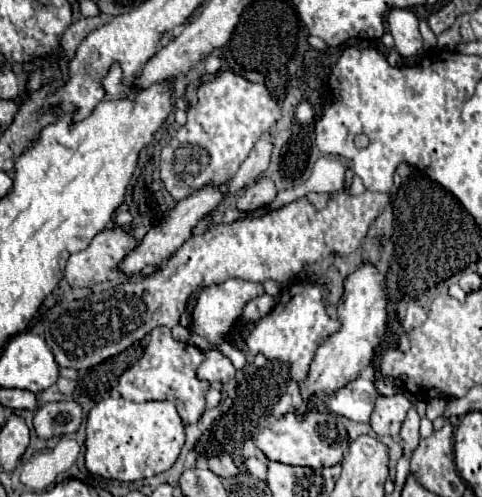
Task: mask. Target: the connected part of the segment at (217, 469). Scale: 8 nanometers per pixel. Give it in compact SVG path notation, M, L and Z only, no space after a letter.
M221 454L221 456L213 456L207 460L207 466L213 474L221 476L221 478L231 478L239 472L239 468L235 466L235 462L231 460L229 454Z

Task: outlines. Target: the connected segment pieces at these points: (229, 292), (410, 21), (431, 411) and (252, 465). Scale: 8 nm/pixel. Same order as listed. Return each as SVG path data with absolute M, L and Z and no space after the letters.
M229 278L223 284L217 286L209 286L203 288L197 306L193 310L193 332L197 334L205 334L213 344L219 344L223 340L223 336L231 330L231 326L235 324L235 320L241 316L245 304L257 296L263 294L263 286L257 282L249 282L249 280L241 280L241 278Z
M393 8L385 14L387 28L391 36L395 38L395 50L405 56L419 56L423 54L423 38L419 34L419 20L411 10L401 10Z
M445 398L430 400L427 402L426 416L431 421L439 416L443 416L447 400Z
M251 456L251 458L243 458L243 464L245 464L245 468L255 476L255 478L261 478L261 480L265 480L265 472L267 472L267 466L261 462L261 460L257 460L255 456Z

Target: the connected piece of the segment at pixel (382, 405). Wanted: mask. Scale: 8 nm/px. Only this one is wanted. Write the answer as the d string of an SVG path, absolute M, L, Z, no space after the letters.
M399 392L395 396L379 396L375 402L375 410L371 414L371 428L377 436L395 436L405 420L411 402L407 400L407 392Z

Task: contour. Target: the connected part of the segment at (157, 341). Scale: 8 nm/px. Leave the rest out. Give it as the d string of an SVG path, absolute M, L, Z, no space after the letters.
M157 326L149 332L143 344L143 356L127 368L119 378L119 392L123 398L133 402L145 400L167 400L177 406L177 412L185 424L195 424L205 412L205 394L211 388L209 382L197 380L195 370L205 360L205 354L189 344L173 338L167 326Z

